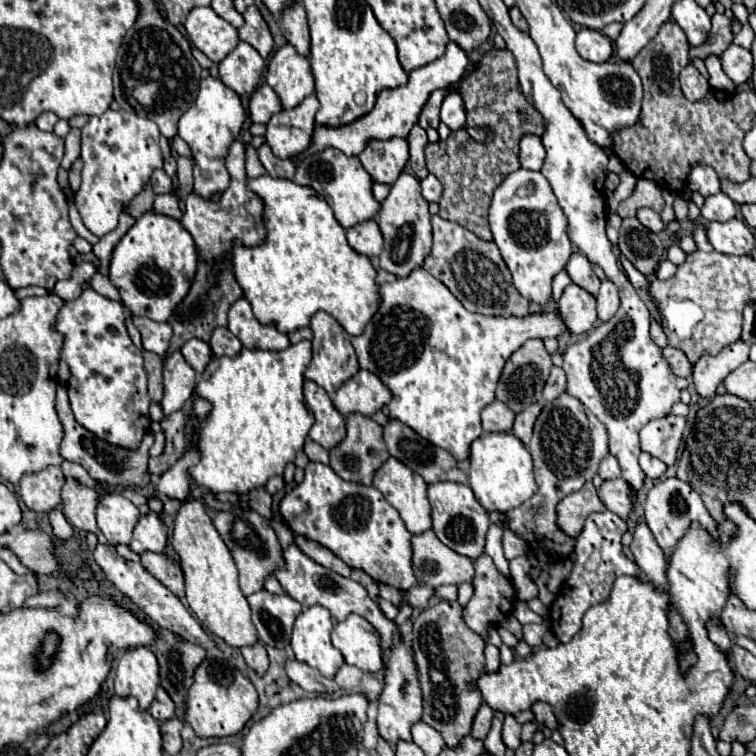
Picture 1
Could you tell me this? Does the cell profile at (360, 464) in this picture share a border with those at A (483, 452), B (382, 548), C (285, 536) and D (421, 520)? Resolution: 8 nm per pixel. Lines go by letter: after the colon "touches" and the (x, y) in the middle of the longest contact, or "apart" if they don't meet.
A: apart
B: touches (345, 478)
C: apart
D: touches (378, 467)

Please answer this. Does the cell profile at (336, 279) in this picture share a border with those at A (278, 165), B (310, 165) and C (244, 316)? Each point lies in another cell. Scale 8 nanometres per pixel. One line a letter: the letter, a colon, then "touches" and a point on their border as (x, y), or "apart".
A: touches (279, 177)
B: touches (324, 200)
C: touches (259, 320)

